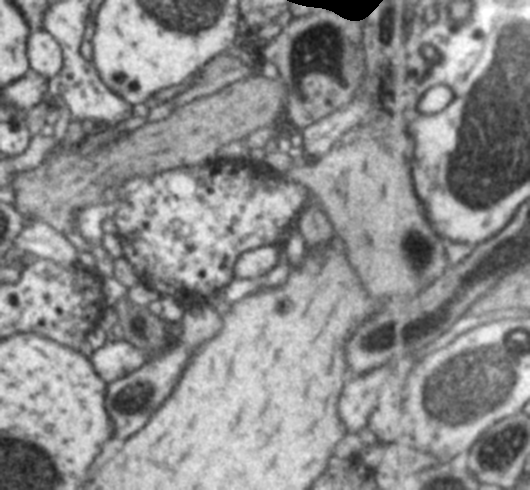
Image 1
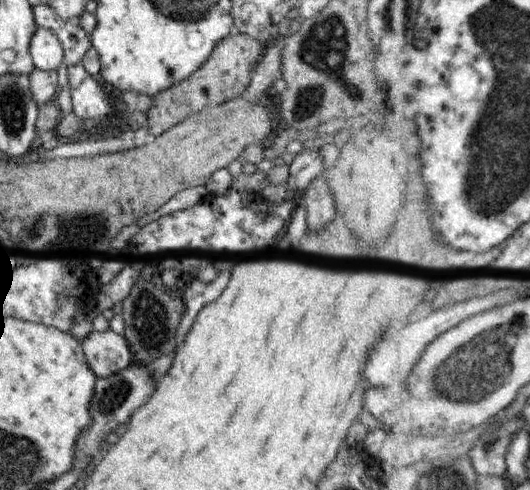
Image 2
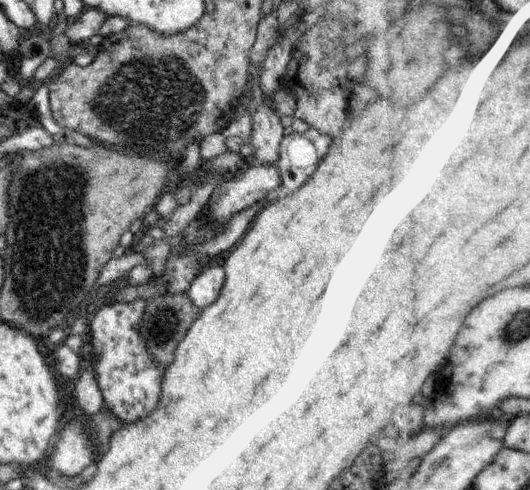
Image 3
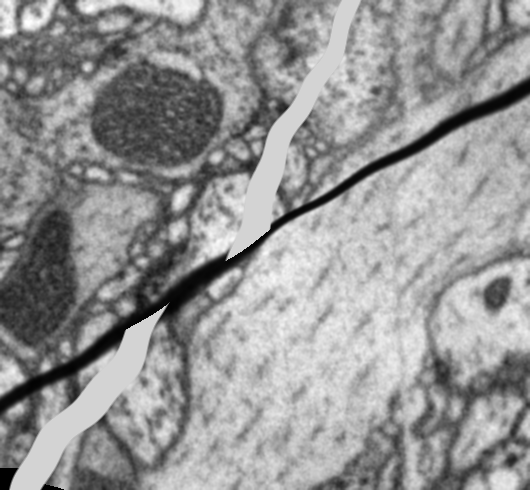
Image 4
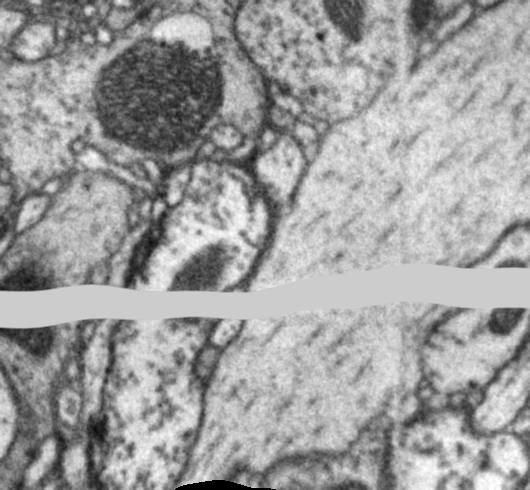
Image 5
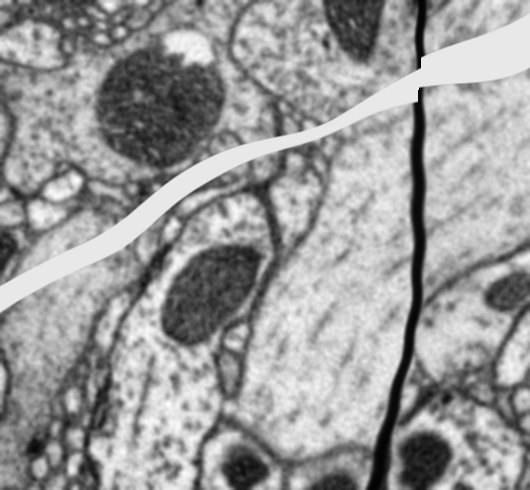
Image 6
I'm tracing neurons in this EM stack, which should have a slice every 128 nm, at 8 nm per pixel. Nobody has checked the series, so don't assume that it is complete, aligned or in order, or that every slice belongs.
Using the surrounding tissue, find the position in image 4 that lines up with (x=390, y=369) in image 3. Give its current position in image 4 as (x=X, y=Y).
(x=383, y=356)

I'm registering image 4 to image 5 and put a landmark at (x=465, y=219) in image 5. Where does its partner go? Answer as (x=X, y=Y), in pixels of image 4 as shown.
(x=457, y=231)

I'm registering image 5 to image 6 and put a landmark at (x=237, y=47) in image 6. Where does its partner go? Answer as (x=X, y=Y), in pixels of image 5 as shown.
(x=233, y=31)

